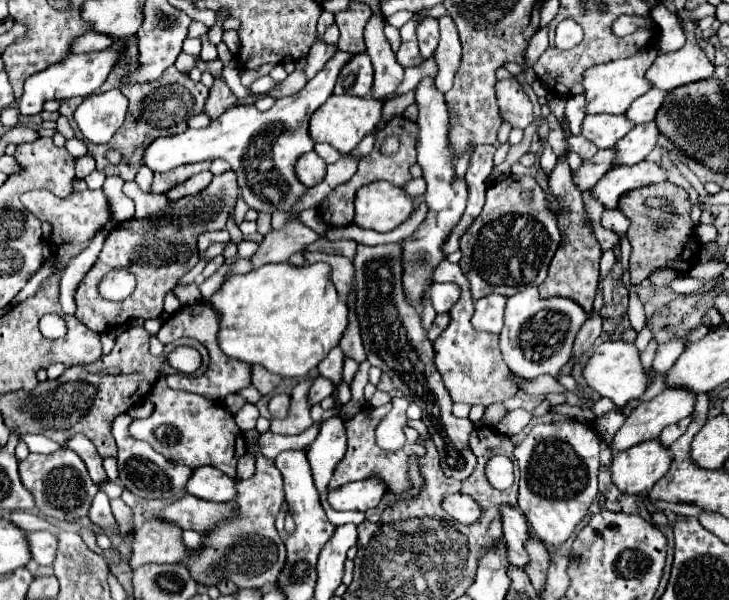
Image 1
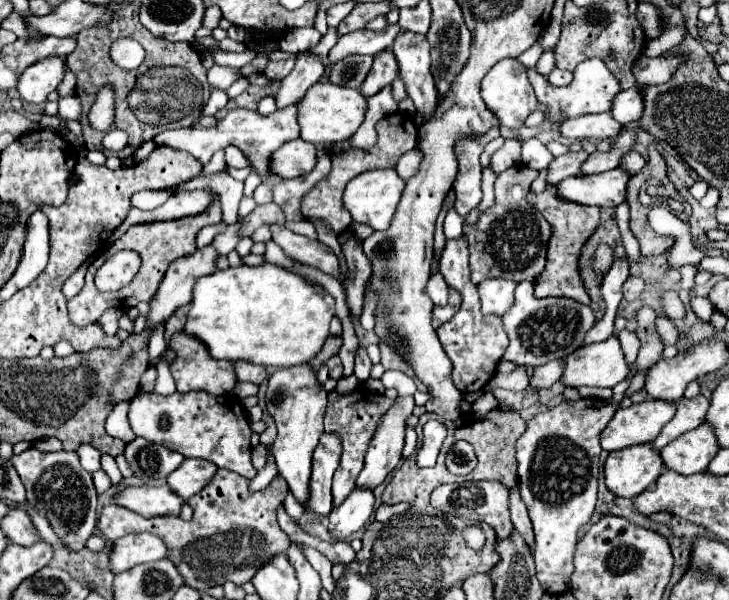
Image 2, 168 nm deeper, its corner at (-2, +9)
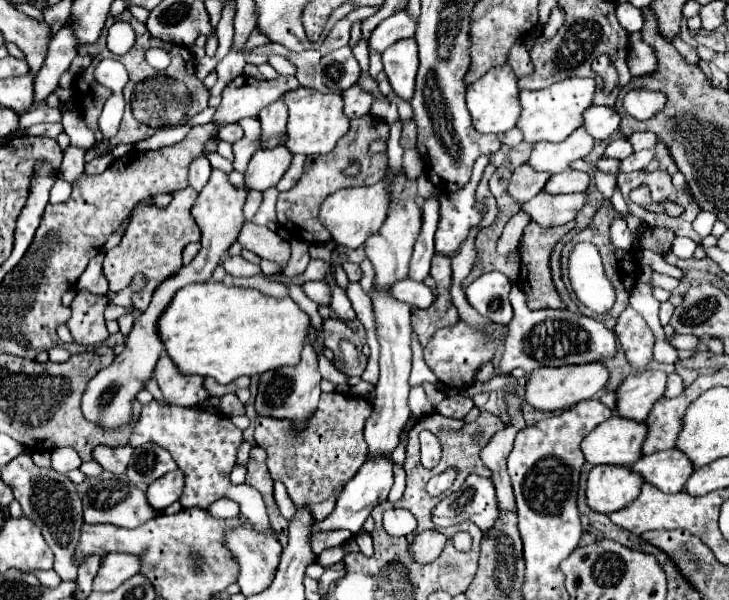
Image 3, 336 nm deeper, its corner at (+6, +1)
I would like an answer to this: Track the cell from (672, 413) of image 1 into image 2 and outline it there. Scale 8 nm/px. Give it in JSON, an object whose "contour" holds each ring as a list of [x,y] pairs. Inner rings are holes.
{"contour":[[[646,399],[628,409],[618,409],[602,431],[602,449],[618,451],[638,443],[652,443],[674,413],[676,405],[664,399]]]}

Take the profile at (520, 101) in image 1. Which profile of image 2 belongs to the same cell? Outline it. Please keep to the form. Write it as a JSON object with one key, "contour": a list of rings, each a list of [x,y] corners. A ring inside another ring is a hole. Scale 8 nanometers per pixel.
{"contour":[[[502,59],[500,63],[496,63],[488,75],[482,79],[482,99],[486,101],[488,109],[500,119],[502,125],[510,127],[510,129],[520,129],[526,121],[526,117],[536,109],[538,101],[536,95],[532,91],[532,85],[528,83],[526,77],[526,67],[522,67],[516,59]]]}

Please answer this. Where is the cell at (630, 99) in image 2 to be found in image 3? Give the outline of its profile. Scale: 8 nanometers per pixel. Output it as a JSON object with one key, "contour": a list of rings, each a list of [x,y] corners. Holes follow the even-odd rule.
{"contour":[[[588,107],[582,115],[582,127],[596,139],[606,141],[612,133],[618,131],[620,115],[612,107]]]}

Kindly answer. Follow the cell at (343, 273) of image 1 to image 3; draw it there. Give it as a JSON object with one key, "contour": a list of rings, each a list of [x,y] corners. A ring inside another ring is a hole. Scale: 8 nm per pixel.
{"contour":[[[246,221],[238,233],[238,243],[256,253],[262,259],[270,259],[276,261],[280,265],[286,265],[290,259],[290,245],[286,241],[282,241],[274,231],[270,231],[268,227],[256,225],[252,221]]]}

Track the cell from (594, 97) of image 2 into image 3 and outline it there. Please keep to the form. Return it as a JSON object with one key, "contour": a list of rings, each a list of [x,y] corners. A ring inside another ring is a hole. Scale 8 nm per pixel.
{"contour":[[[572,77],[572,79],[558,81],[540,91],[520,91],[522,111],[520,111],[520,119],[516,127],[524,133],[524,141],[528,143],[564,141],[574,129],[580,127],[580,115],[592,105],[594,89],[596,89],[594,79]]]}

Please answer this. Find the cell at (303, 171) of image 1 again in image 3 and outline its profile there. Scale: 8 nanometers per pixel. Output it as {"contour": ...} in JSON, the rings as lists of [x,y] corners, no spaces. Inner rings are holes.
{"contour":[[[284,145],[268,149],[268,151],[258,149],[252,155],[244,175],[246,187],[256,191],[266,191],[268,187],[274,187],[284,175],[284,171],[288,169],[290,159],[292,159],[292,153]]]}

